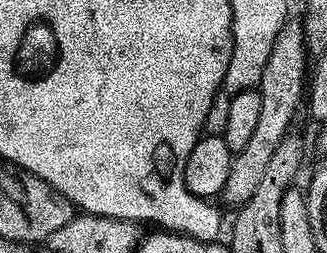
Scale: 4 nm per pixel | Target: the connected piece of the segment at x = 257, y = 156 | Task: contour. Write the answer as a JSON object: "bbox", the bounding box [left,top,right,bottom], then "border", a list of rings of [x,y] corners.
{"bbox":[221,18,309,206],"border":[[[295,18],[288,19],[281,34],[277,34],[277,42],[273,42],[273,51],[269,54],[269,62],[265,62],[265,74],[261,74],[261,82],[257,91],[261,94],[261,115],[254,133],[249,137],[245,150],[234,153],[229,170],[229,182],[225,182],[221,193],[232,206],[249,202],[265,174],[265,166],[273,158],[277,146],[292,131],[291,123],[295,114],[304,105],[305,93],[309,88],[309,53],[302,23]]]}

